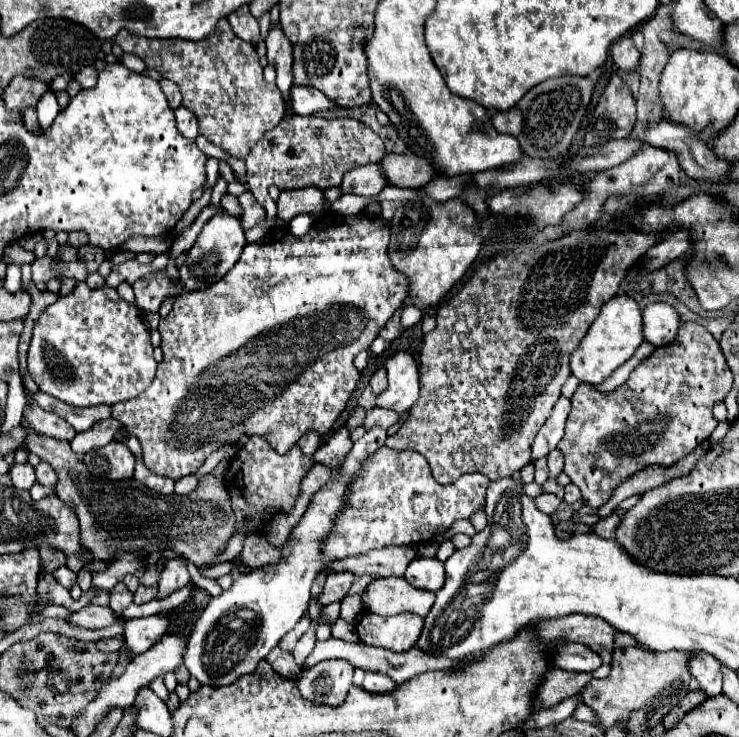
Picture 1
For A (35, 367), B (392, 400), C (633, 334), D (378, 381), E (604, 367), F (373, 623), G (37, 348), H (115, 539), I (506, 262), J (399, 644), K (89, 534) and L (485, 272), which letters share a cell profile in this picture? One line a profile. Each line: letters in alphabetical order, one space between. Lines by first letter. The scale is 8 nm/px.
A G
B
C E
D
F J
H K
I L

